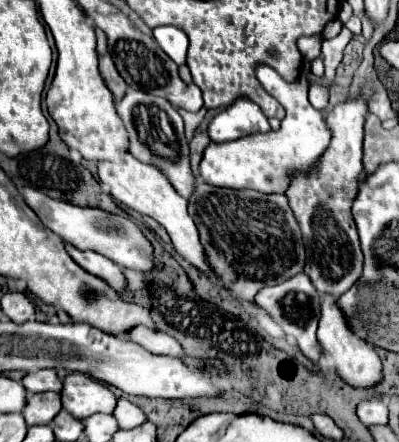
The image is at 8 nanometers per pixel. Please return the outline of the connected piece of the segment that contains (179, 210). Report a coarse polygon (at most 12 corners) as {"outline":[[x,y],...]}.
{"outline":[[100,162],[114,200],[152,216],[174,248],[216,278],[182,198],[156,166]]}

